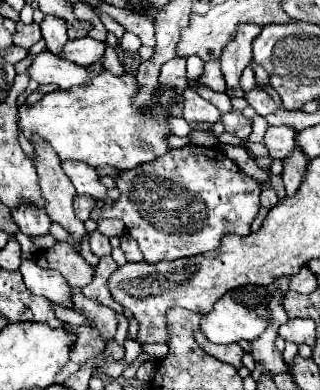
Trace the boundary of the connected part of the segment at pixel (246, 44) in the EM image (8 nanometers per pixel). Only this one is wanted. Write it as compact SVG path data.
M243 23L235 37L227 43L227 47L223 49L221 55L221 69L227 81L227 95L233 97L233 89L239 87L239 77L241 71L251 63L251 41L259 35L261 27L259 25L251 25L251 23Z

